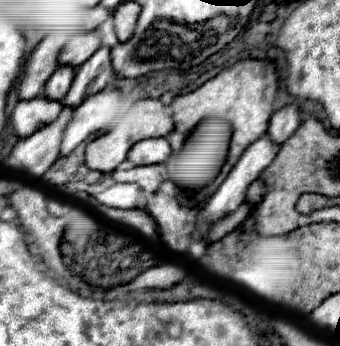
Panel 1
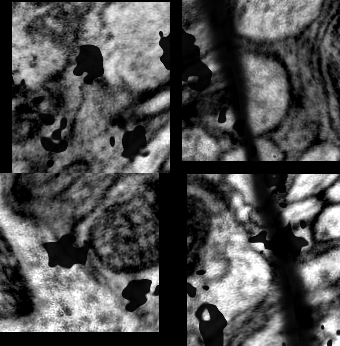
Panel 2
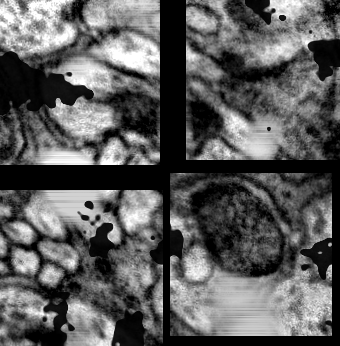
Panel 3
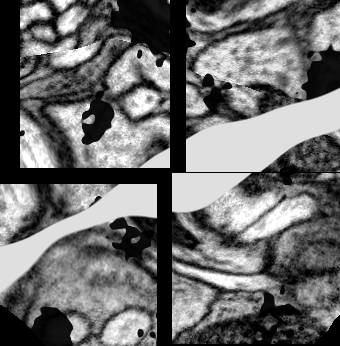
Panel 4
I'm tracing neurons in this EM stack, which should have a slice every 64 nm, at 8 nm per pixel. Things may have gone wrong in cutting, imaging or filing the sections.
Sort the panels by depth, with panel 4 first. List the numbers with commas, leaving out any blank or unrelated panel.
4, 2, 3, 1

